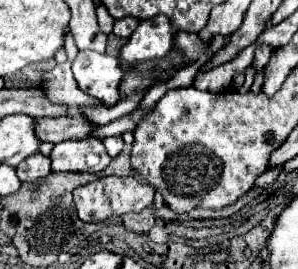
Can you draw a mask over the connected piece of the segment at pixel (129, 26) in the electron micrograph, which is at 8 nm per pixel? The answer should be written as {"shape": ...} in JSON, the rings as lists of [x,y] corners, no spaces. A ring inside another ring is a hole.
{"shape":[[[134,16],[120,18],[120,20],[116,20],[116,24],[114,24],[114,34],[128,38],[128,36],[136,30],[136,26],[138,26],[138,24],[140,24],[140,20],[136,20]]]}

